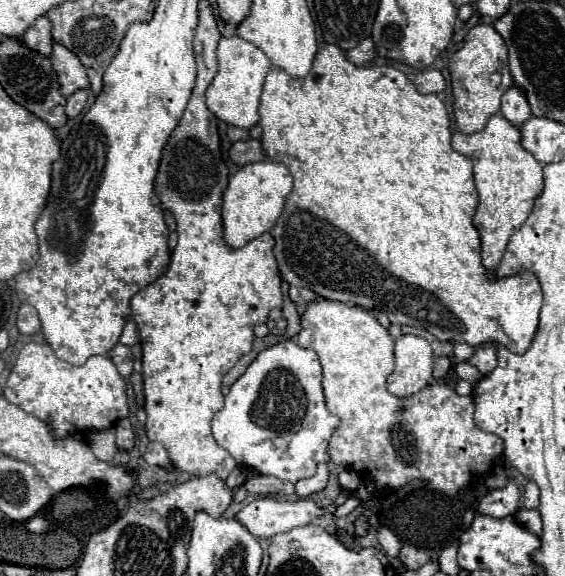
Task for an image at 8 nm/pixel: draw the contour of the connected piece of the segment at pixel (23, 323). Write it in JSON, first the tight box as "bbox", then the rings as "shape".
{"bbox":[17,304,41,334],"shape":[[[21,304],[17,314],[17,328],[21,334],[35,334],[41,328],[37,312],[31,304]]]}

